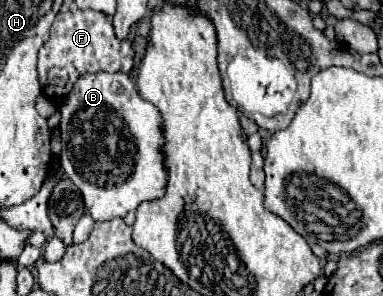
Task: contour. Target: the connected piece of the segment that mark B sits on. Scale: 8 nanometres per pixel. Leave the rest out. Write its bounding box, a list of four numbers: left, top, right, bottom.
[59,72,167,222]

